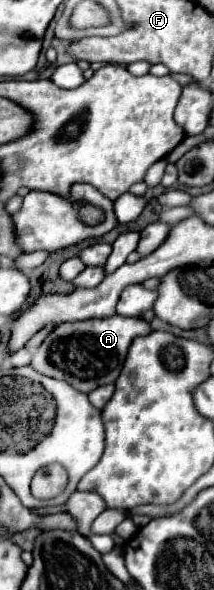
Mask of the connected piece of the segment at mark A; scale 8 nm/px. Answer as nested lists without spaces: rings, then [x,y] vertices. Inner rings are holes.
[[[121,315],[59,325],[41,343],[41,347],[37,349],[37,353],[31,361],[31,367],[43,375],[67,381],[81,393],[89,393],[101,385],[115,383],[115,379],[121,373],[123,361],[127,357],[129,345],[133,343],[135,337],[147,335],[149,331],[153,331],[153,329],[147,321],[143,321],[139,317],[131,319],[131,317],[121,317]],[[85,339],[87,339],[87,347],[85,347]]]

